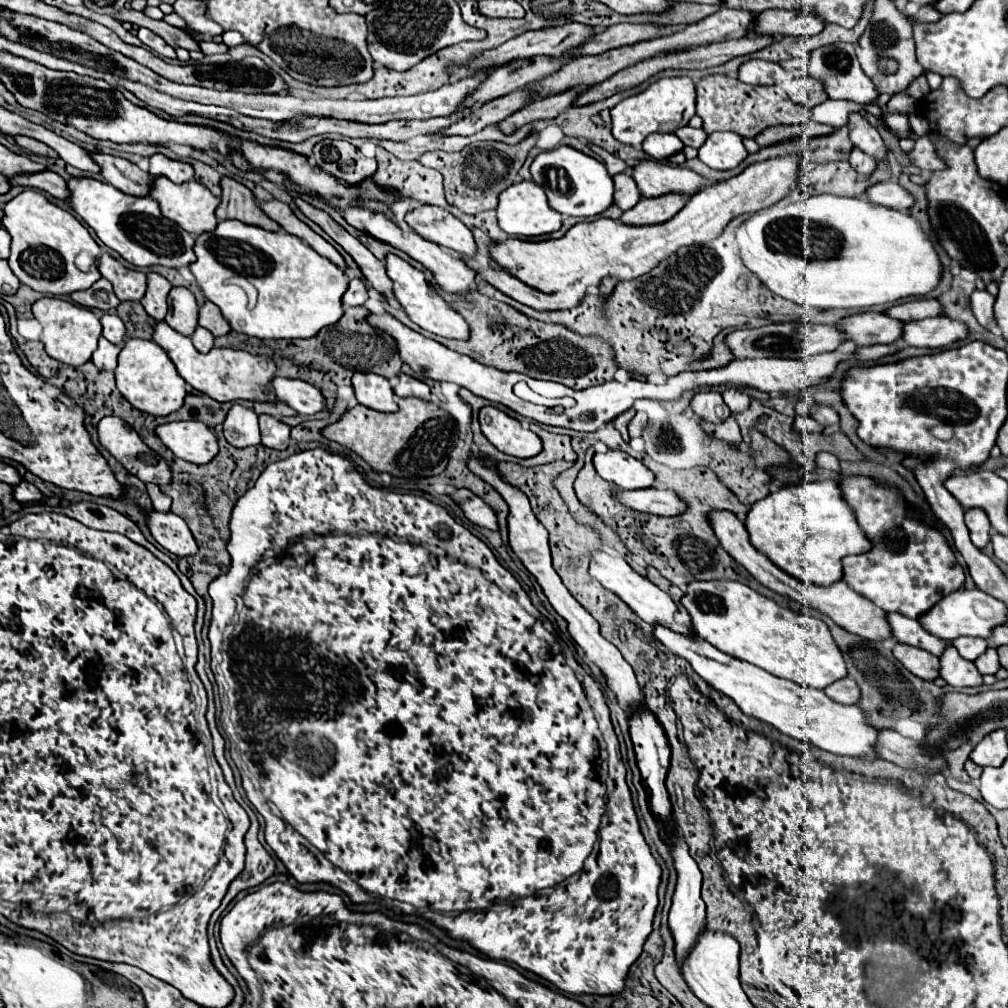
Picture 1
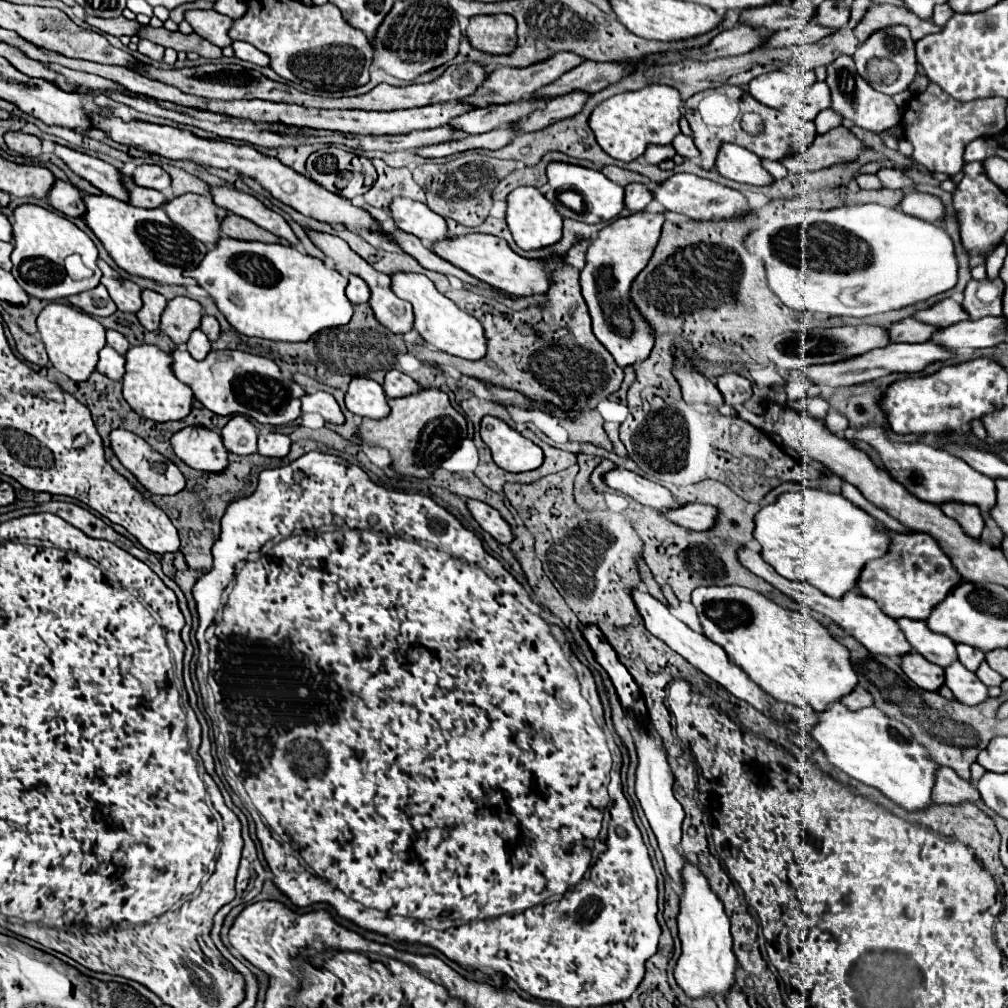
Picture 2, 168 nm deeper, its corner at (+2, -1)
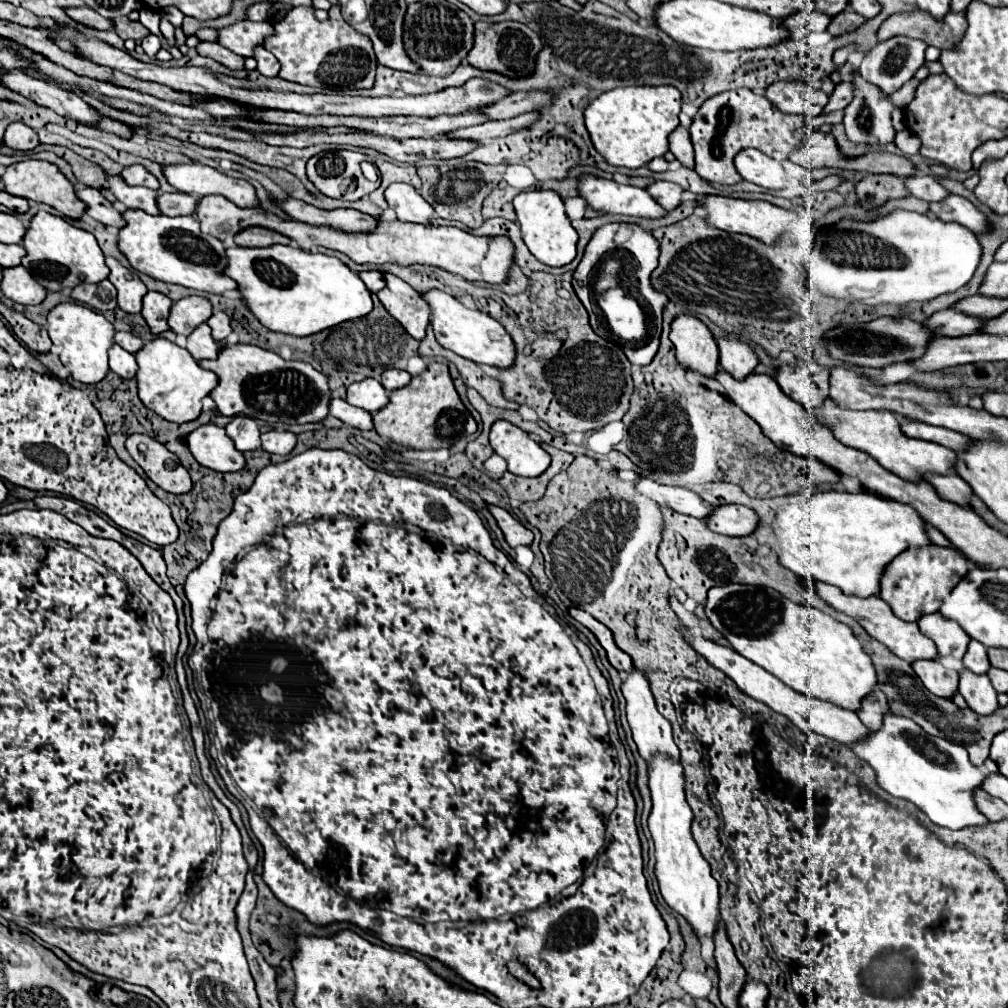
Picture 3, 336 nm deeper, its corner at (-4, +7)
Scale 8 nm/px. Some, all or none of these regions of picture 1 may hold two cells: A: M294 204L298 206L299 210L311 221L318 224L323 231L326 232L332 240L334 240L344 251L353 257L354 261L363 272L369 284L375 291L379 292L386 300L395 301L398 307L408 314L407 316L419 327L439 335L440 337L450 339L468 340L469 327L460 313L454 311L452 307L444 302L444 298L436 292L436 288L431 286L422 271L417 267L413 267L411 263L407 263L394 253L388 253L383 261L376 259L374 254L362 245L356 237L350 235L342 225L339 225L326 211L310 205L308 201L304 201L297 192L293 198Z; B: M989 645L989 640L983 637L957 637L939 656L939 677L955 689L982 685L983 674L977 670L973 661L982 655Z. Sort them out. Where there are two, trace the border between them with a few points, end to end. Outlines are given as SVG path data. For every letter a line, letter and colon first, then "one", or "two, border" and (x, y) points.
A: two, border (383, 261), (385, 273), (392, 283), (392, 292), (395, 300)
B: two, border (951, 643), (964, 658), (972, 661)

